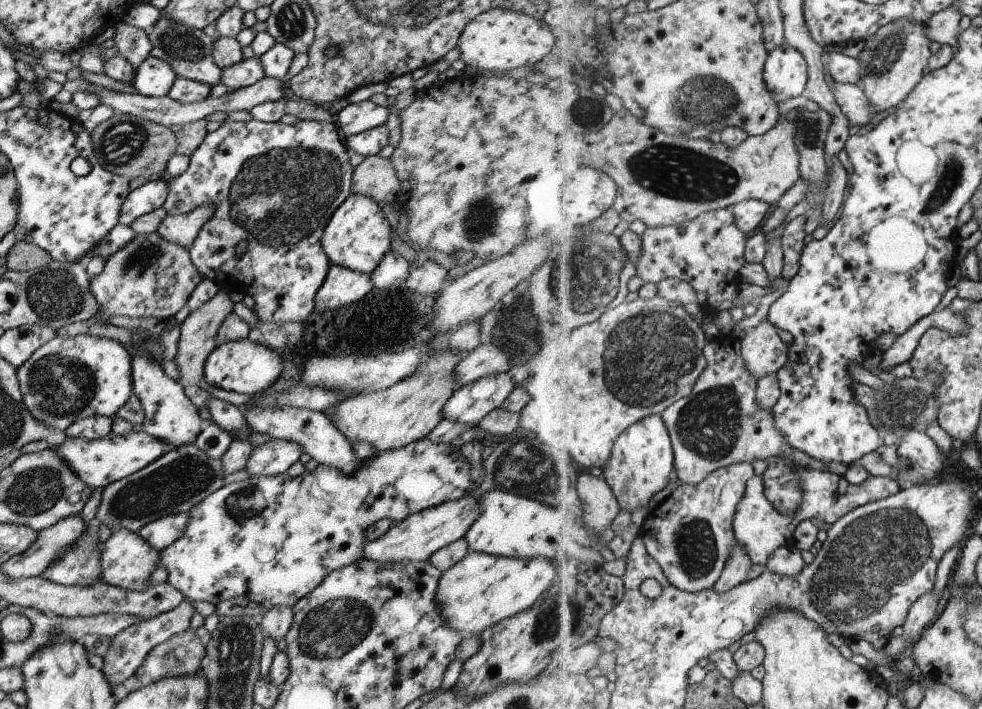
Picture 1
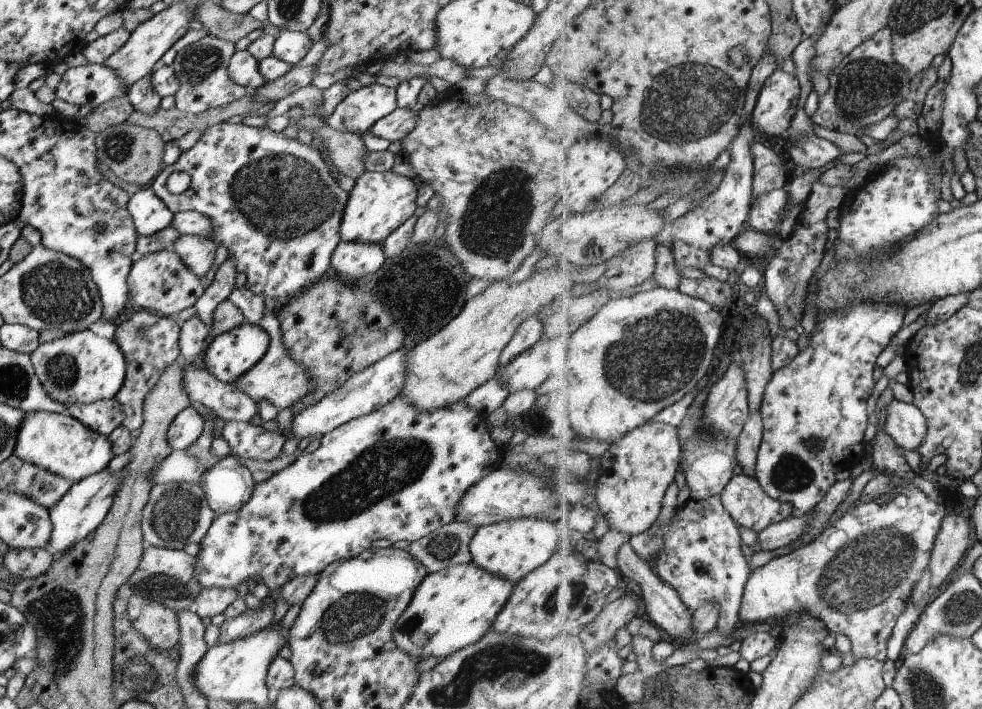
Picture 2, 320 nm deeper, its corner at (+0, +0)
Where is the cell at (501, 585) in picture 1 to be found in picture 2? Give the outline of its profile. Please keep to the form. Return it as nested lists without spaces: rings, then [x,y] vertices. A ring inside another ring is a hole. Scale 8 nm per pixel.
[[[471,562],[426,573],[393,625],[393,642],[409,656],[440,660],[477,642],[489,630],[513,589],[509,580],[489,574]]]

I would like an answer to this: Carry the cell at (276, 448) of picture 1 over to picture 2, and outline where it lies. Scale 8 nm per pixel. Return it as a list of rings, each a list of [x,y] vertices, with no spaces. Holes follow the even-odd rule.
[[[400,347],[398,350],[387,354],[378,362],[367,369],[353,374],[339,388],[335,388],[330,394],[325,394],[321,400],[312,406],[299,410],[299,414],[292,414],[291,430],[283,430],[280,433],[283,438],[296,438],[298,440],[315,435],[315,438],[334,430],[337,426],[351,421],[352,419],[369,415],[371,412],[382,408],[391,400],[394,400],[403,388],[405,382],[405,358],[407,350]]]

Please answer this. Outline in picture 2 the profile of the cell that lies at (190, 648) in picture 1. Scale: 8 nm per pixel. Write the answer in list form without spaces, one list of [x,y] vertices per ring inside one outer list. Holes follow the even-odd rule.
[[[131,595],[126,600],[126,612],[131,626],[147,641],[149,648],[167,652],[178,646],[178,622],[173,610]]]

